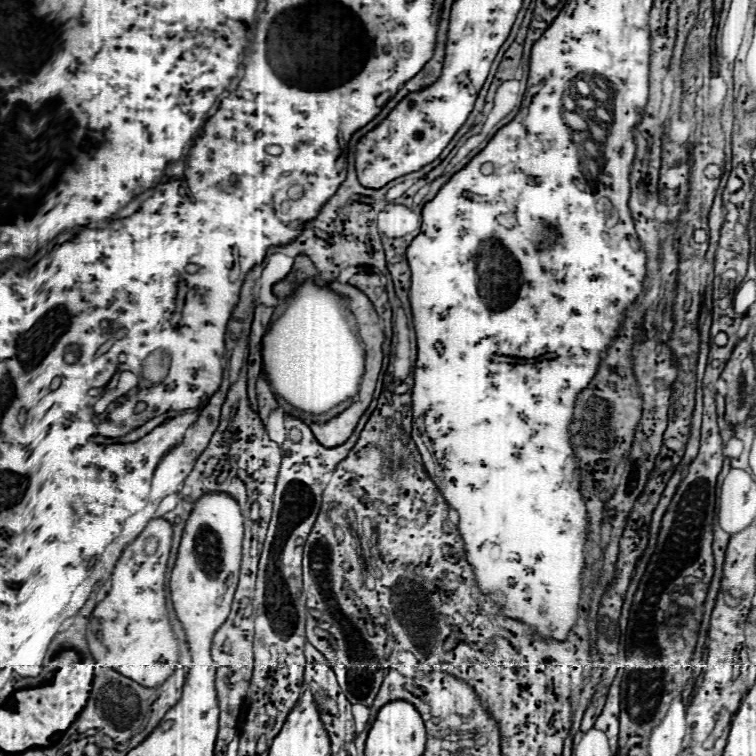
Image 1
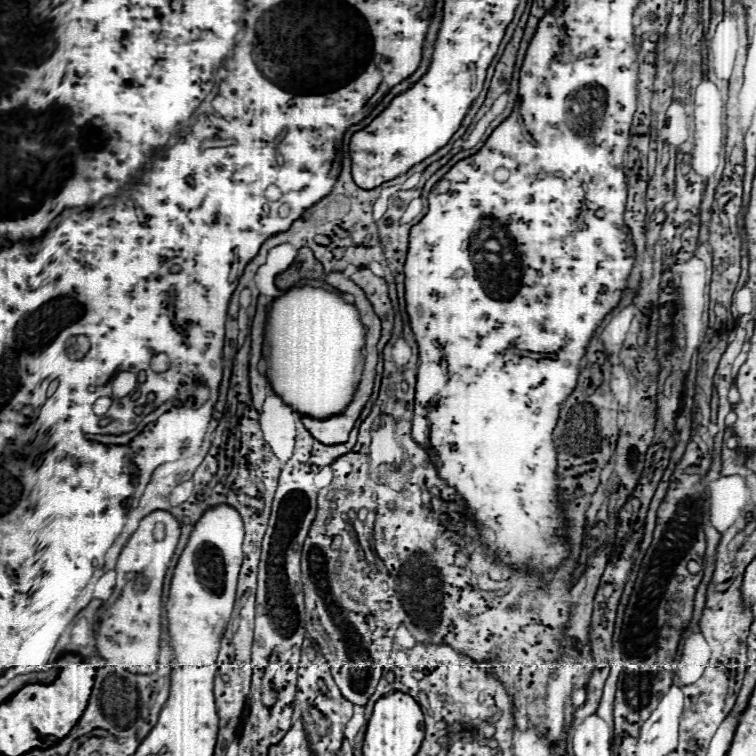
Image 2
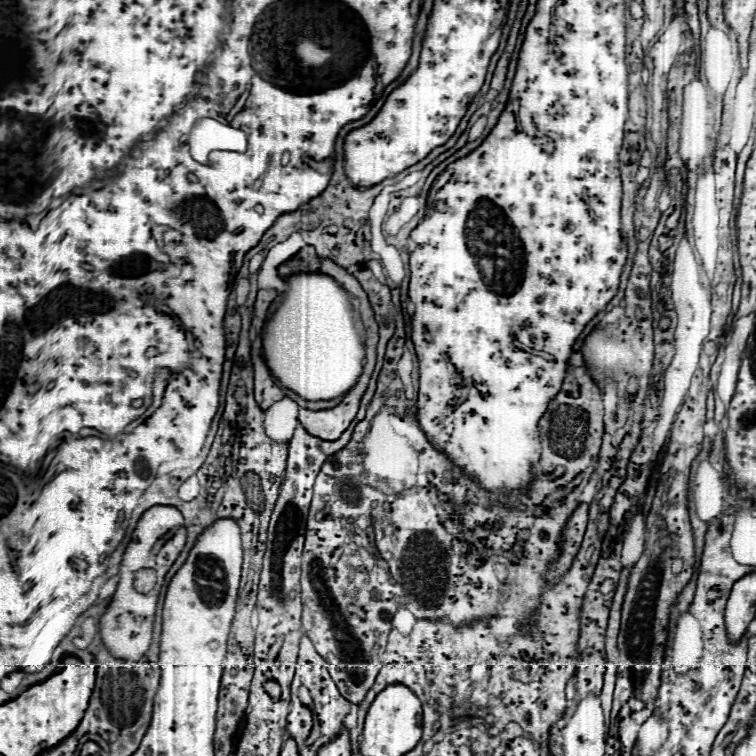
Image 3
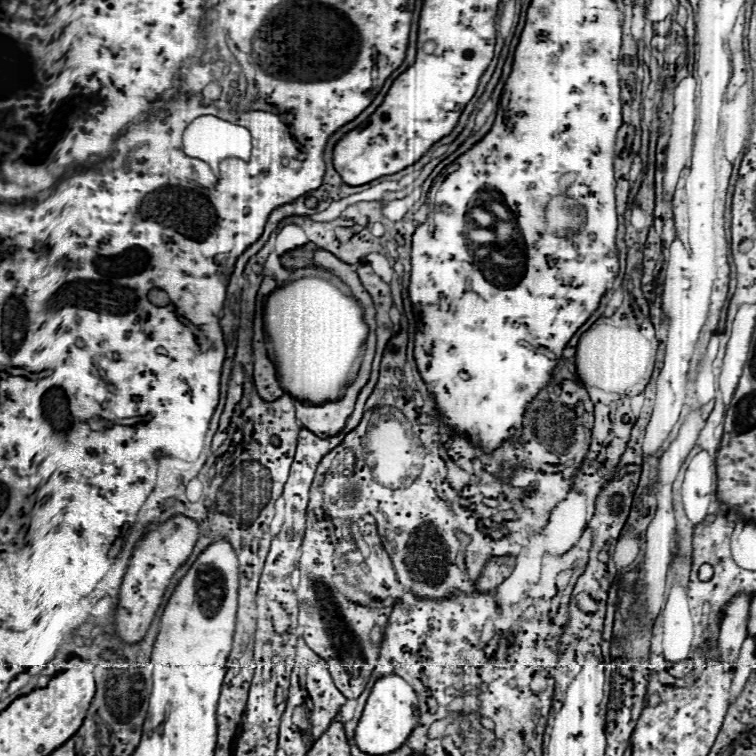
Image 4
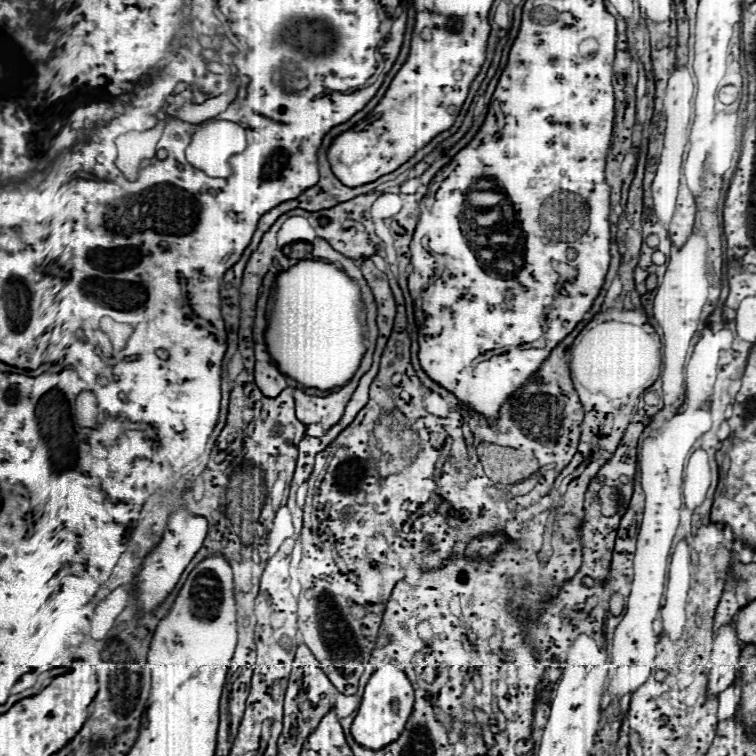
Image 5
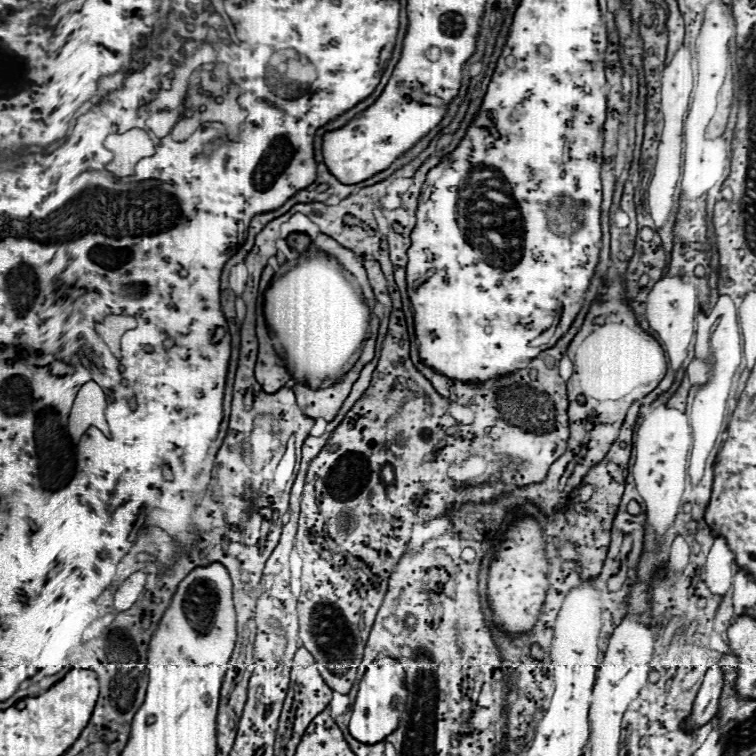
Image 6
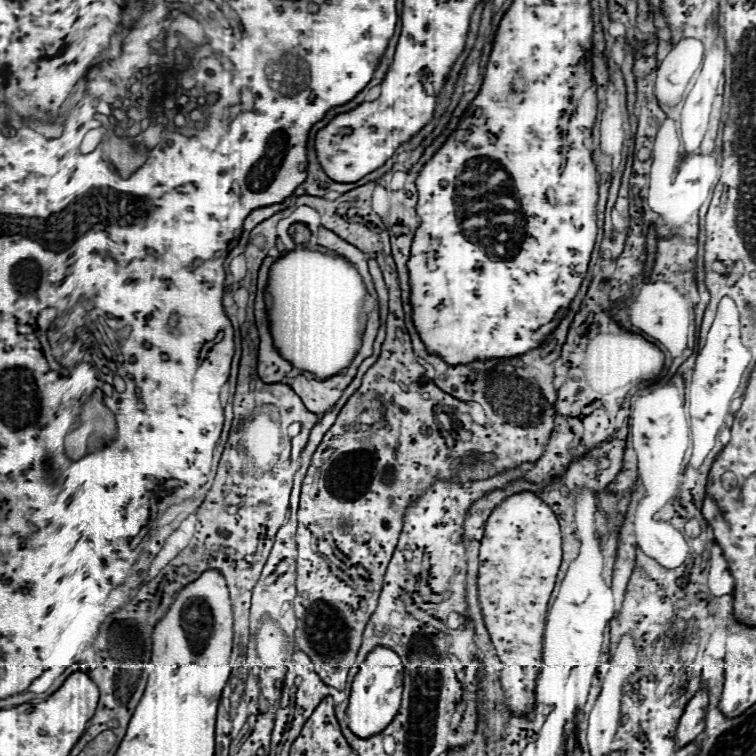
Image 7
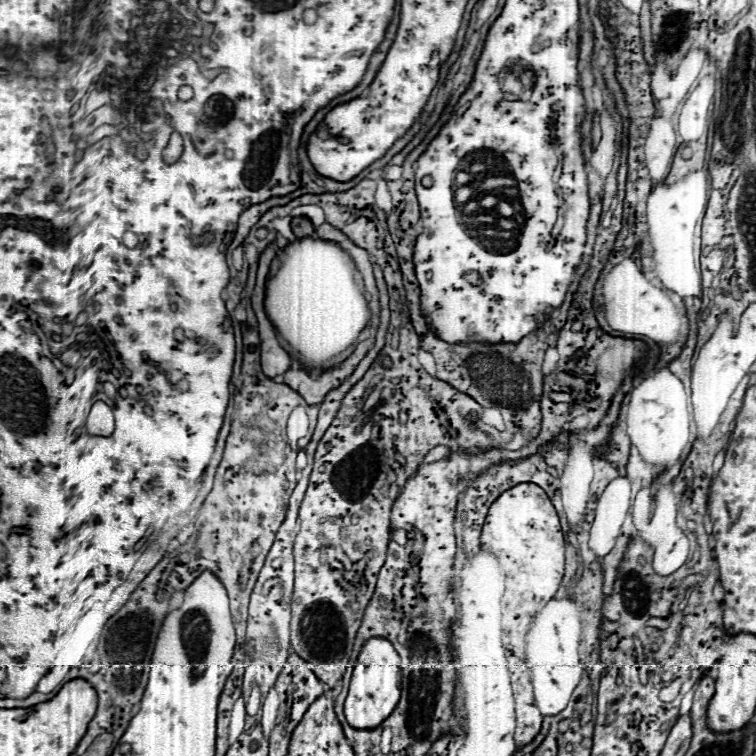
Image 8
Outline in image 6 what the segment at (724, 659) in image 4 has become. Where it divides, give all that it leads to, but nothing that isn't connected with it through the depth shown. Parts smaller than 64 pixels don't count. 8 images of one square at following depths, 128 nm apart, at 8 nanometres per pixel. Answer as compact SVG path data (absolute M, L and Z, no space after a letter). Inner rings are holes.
M712 664L706 672L706 678L702 682L702 688L696 696L692 716L688 718L688 728L694 730L706 722L710 722L718 712L718 700L724 686L724 672L718 664Z

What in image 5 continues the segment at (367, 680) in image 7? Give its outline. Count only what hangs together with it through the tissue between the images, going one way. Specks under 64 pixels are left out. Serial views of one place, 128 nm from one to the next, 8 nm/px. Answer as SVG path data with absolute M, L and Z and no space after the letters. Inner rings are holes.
M382 664L368 680L362 704L352 722L354 740L360 746L368 746L372 750L386 748L388 744L396 742L396 738L400 738L400 734L404 732L404 726L412 714L412 706L414 706L414 690L408 678L402 672L398 672L392 664Z

